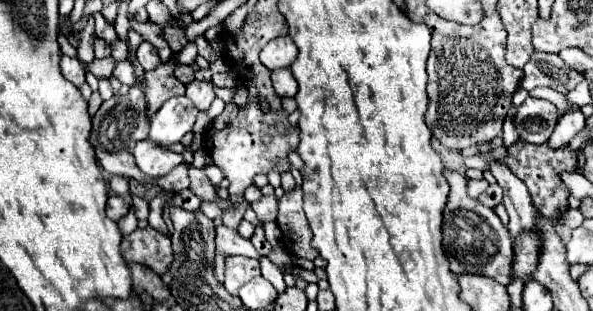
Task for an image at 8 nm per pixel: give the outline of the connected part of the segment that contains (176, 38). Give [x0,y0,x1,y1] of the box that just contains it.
[163,27,187,53]

